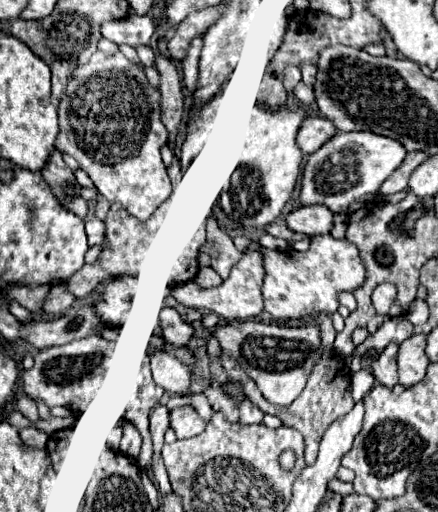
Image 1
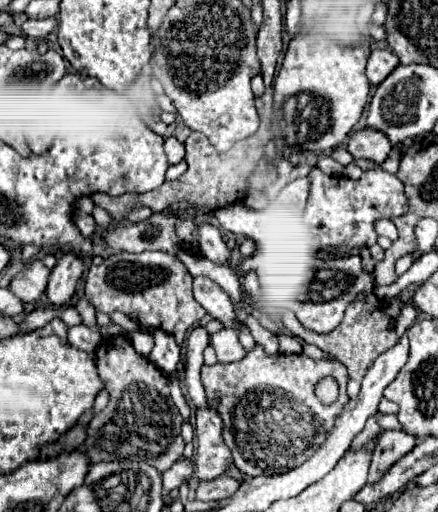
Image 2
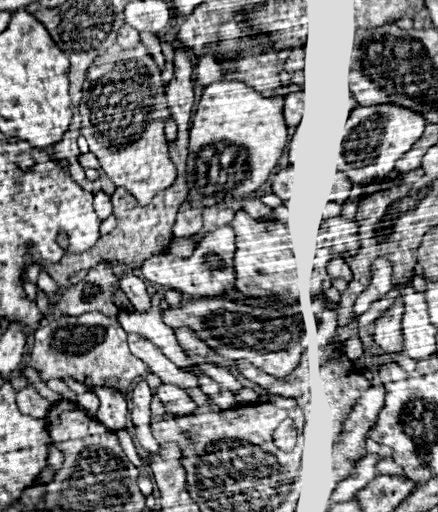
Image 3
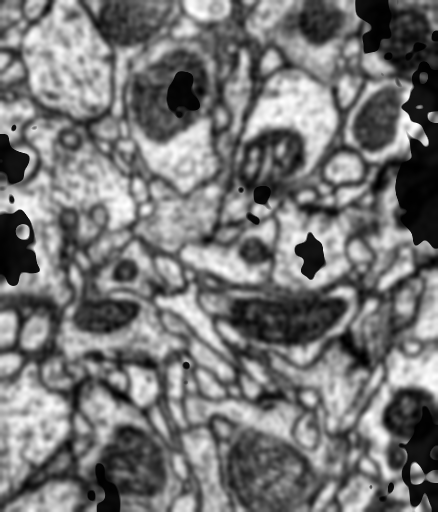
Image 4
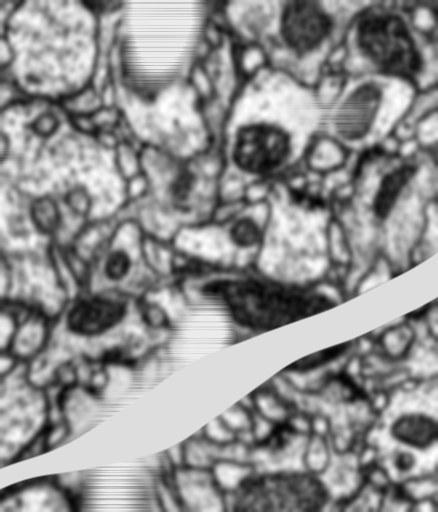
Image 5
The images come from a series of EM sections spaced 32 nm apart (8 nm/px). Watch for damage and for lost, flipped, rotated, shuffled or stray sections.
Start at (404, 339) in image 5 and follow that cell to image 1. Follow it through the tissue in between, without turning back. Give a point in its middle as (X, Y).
(384, 367)

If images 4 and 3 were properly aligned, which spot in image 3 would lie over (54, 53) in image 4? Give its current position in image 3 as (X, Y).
(13, 71)

